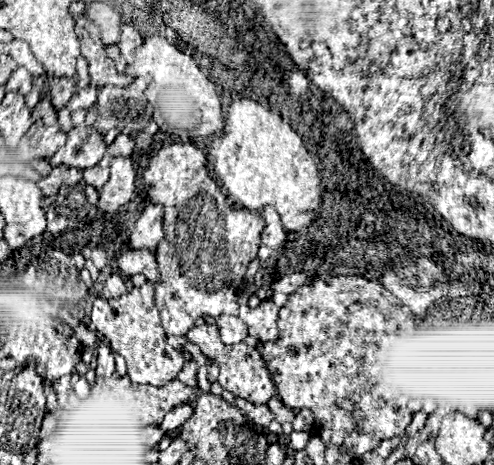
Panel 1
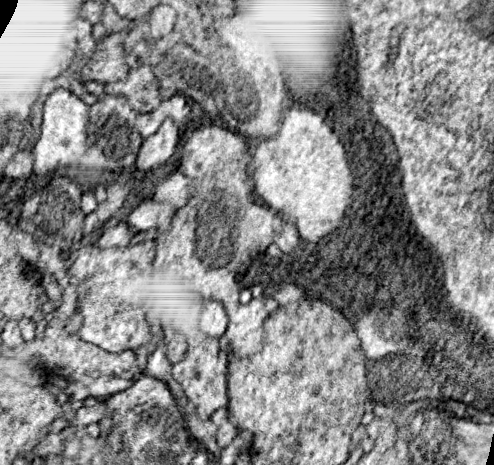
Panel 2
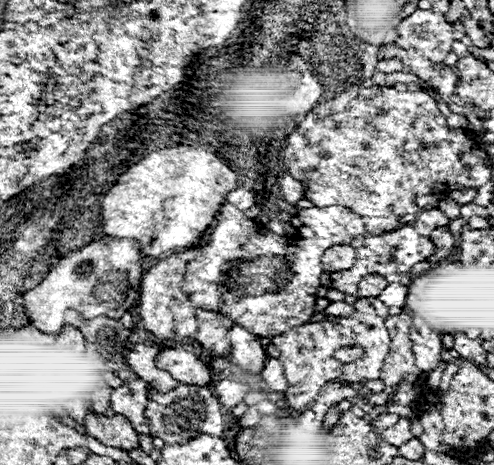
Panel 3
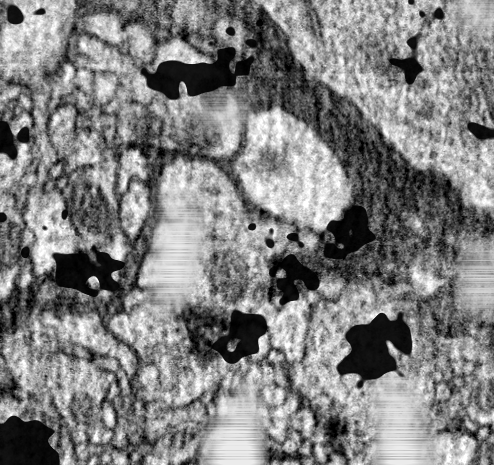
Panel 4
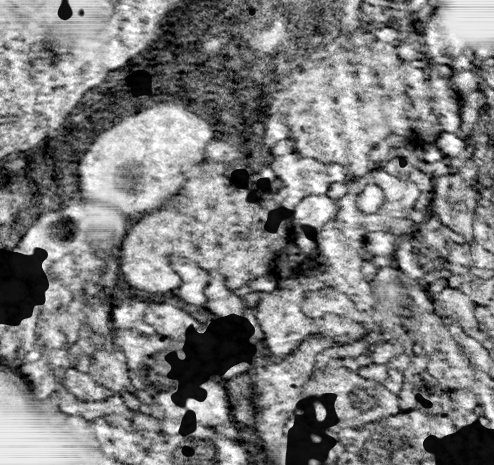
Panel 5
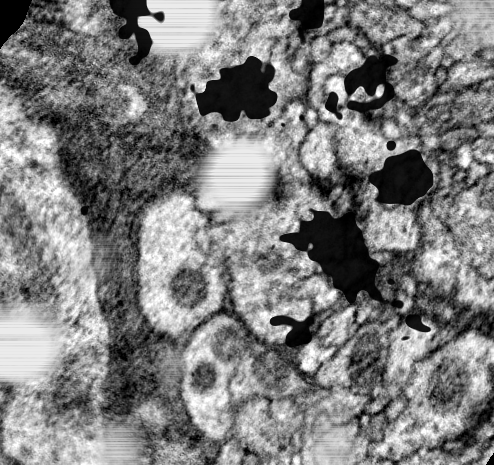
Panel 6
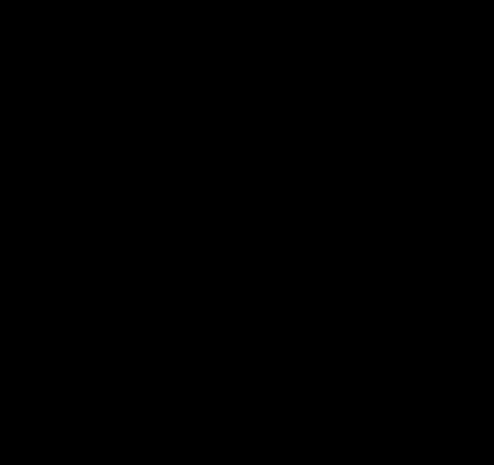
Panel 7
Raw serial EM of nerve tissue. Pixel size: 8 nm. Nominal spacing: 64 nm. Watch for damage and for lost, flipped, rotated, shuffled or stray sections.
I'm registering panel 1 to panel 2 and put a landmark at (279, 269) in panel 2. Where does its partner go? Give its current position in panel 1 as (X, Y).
(278, 266)

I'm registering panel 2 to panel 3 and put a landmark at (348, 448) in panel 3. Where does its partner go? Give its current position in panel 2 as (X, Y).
(16, 295)

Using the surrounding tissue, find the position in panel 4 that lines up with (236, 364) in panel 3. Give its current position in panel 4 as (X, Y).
(141, 262)

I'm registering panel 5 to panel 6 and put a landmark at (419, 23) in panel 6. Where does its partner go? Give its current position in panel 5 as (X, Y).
(471, 237)

